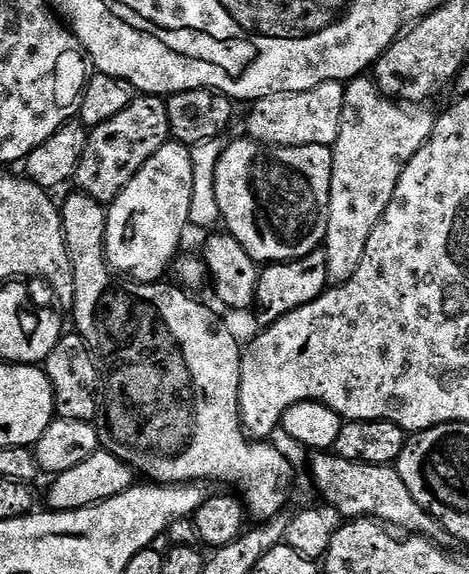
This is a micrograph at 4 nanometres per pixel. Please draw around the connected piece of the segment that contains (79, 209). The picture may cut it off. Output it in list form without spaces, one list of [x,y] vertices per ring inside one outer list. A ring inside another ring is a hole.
[[[72,191],[67,197],[67,202],[62,202],[61,216],[63,218],[63,234],[69,251],[69,259],[73,263],[73,275],[75,276],[75,325],[80,337],[91,350],[91,356],[95,358],[100,370],[102,380],[105,382],[105,396],[101,401],[101,420],[98,422],[99,443],[106,452],[117,455],[126,465],[131,466],[136,474],[143,473],[148,482],[157,485],[186,485],[188,483],[208,483],[207,481],[224,481],[227,485],[236,485],[243,489],[241,492],[245,508],[256,522],[270,521],[271,518],[280,516],[287,505],[287,496],[291,493],[291,484],[295,481],[295,469],[291,461],[279,449],[267,445],[266,440],[252,439],[245,432],[243,420],[239,418],[239,388],[241,387],[241,363],[243,354],[241,344],[233,334],[227,330],[227,325],[219,321],[219,317],[211,309],[206,309],[199,301],[194,301],[190,292],[168,283],[140,283],[130,279],[124,280],[124,285],[115,285],[103,293],[103,269],[105,270],[105,254],[103,240],[107,230],[107,209],[98,201],[94,201],[89,195],[78,191]]]

